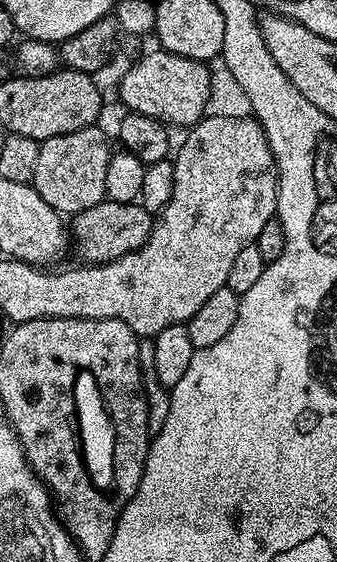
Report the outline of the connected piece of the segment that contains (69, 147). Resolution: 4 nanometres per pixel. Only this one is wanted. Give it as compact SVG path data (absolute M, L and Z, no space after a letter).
M96 126L85 127L60 137L40 142L40 157L36 160L36 173L32 186L52 209L63 216L79 215L84 209L106 199L104 181L108 178L108 161L112 154L111 140Z

